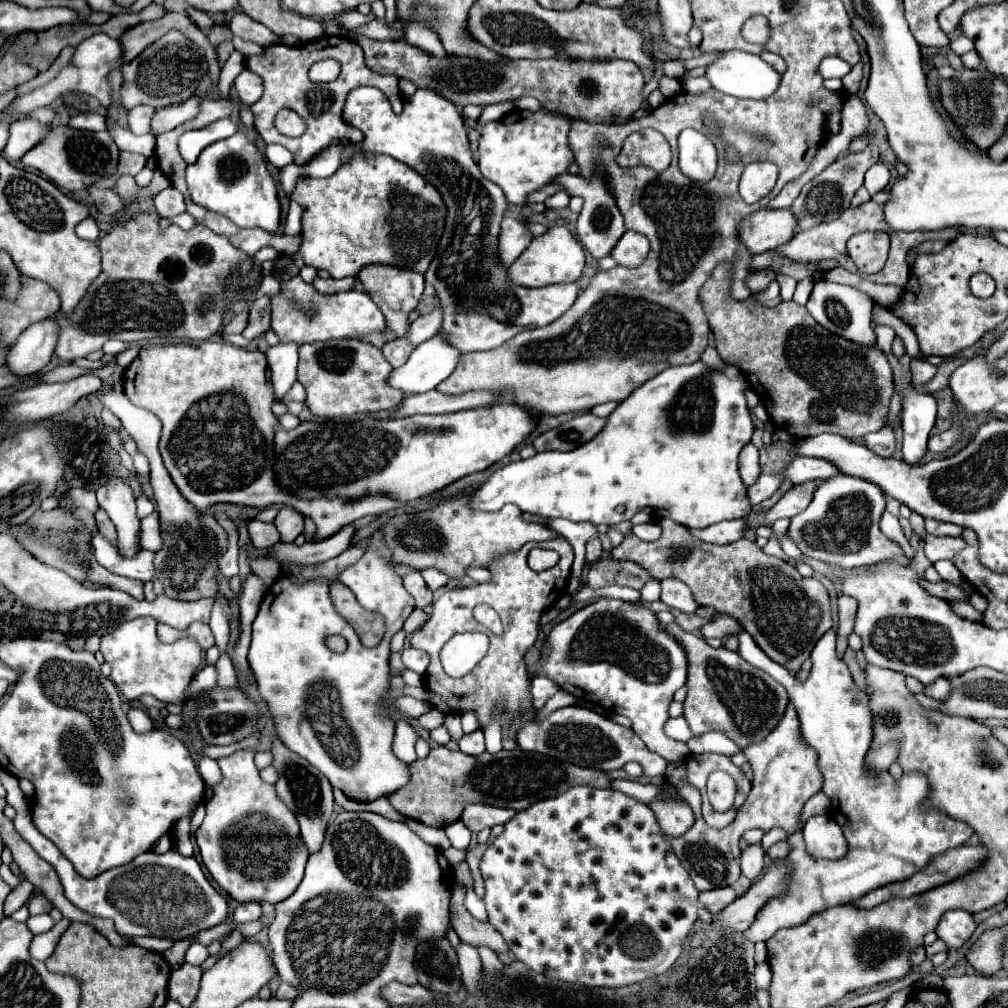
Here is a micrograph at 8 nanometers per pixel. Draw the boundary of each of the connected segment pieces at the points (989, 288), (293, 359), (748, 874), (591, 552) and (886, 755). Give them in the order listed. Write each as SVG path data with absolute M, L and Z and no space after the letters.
M975 274L971 278L971 292L975 296L981 296L981 298L987 298L995 292L995 280L987 274Z
M277 344L271 346L267 354L267 362L271 368L271 382L274 390L274 397L280 401L291 384L295 382L295 370L297 370L297 348L299 344Z
M751 844L741 852L741 872L745 878L749 878L751 882L761 874L763 870L763 848L761 844Z
M589 538L587 540L586 561L597 562L599 556L601 556L601 542L599 542L599 538Z
M887 744L881 746L877 750L869 750L867 758L865 758L865 768L873 774L883 774L889 770L889 766L897 760L897 746Z

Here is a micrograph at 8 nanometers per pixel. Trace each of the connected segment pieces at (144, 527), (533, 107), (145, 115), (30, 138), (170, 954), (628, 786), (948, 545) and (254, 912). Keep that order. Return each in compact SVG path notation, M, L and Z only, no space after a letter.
M153 512L141 520L141 546L145 550L157 552L163 546L163 538L159 534L159 514Z
M521 97L515 101L515 108L518 110L538 111L541 110L543 106L533 97Z
M135 106L133 110L129 110L129 130L133 134L147 134L151 132L149 128L149 120L153 116L153 106Z
M17 120L17 122L13 122L11 128L9 128L9 138L7 138L3 156L9 162L19 162L21 154L31 150L37 142L41 142L45 132L47 132L47 126L43 126L35 120Z
M191 938L177 940L169 950L165 950L165 952L163 952L163 956L165 956L165 960L171 964L171 968L177 968L179 964L183 964L185 952L187 952L187 948L189 948L189 944L191 944L191 942L193 942Z
M615 780L613 786L615 790L621 790L625 792L627 796L633 796L641 802L651 802L655 800L659 794L661 794L661 786L655 786L655 784L641 784L641 782L631 782L631 780Z
M929 534L925 538L925 556L929 558L931 564L937 560L951 560L963 548L965 548L965 540L961 538L937 538Z
M245 902L245 904L239 904L233 912L233 920L237 924L243 924L243 922L251 922L251 920L257 920L261 918L261 906L259 902Z

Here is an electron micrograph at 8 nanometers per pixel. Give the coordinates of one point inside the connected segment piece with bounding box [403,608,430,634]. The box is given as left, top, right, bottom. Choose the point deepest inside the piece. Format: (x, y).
(418, 617)

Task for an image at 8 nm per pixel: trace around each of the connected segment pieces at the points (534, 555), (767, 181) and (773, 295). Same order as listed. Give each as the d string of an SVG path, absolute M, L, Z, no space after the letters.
M533 548L529 552L529 566L537 572L547 570L551 566L557 564L557 552L553 550L541 550L541 548Z
M755 162L745 166L739 182L739 192L747 202L757 202L767 196L777 180L777 166L771 162Z
M769 284L769 288L765 292L755 294L755 298L765 304L765 306L777 306L781 304L781 294L779 294L779 284Z

